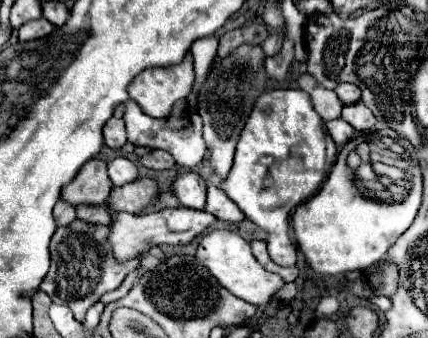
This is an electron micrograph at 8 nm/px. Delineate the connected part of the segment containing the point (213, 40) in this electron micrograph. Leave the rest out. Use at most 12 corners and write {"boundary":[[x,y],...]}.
{"boundary":[[218,37],[194,41],[196,87],[204,83],[210,63],[216,57]]}

